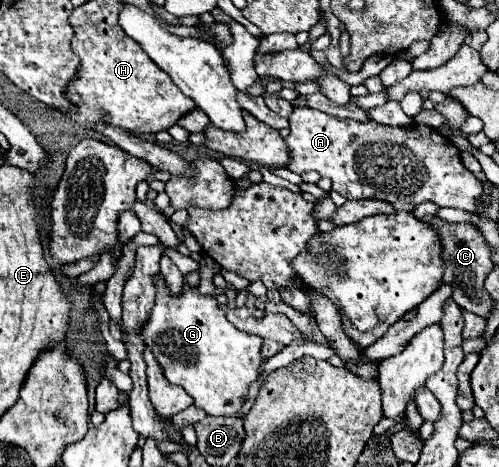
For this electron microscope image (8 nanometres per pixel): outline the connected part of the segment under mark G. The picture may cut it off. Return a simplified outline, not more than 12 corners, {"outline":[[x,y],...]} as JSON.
{"outline":[[215,296],[155,304],[141,340],[211,416],[235,416],[259,378],[261,338]]}

